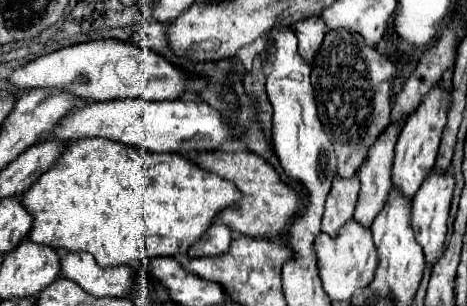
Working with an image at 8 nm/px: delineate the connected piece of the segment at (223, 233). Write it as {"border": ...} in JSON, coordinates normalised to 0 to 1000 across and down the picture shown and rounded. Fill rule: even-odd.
{"border":[[[463,716],[458,735],[428,775],[428,788],[420,788],[403,814],[403,833],[407,840],[475,833],[480,820],[488,820],[493,794],[497,794],[497,755],[488,742],[480,742],[480,729],[471,729],[471,716]]]}

